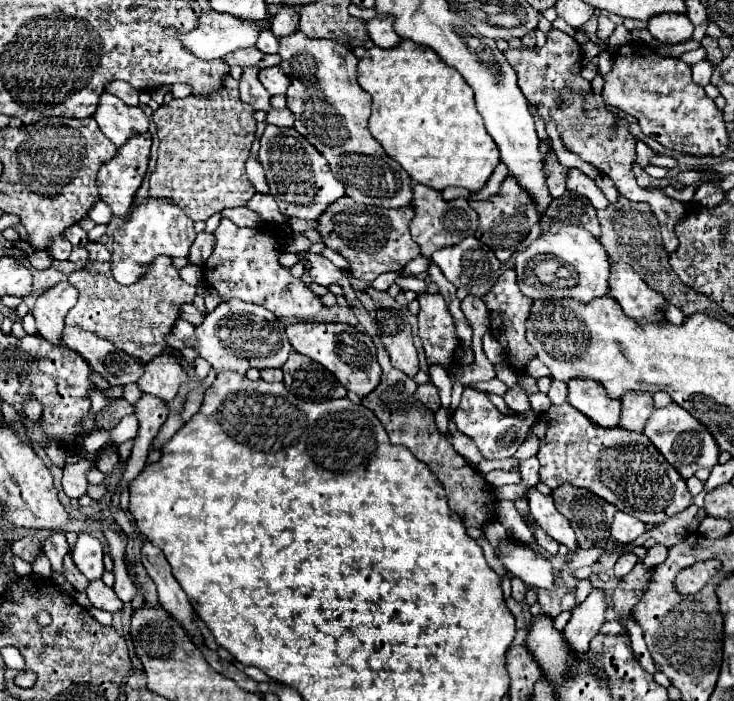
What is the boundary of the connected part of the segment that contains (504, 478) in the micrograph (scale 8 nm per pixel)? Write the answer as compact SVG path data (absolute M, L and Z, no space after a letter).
M493 470L485 474L485 480L491 482L493 486L503 486L503 484L519 484L521 474L519 472L505 472L505 470Z

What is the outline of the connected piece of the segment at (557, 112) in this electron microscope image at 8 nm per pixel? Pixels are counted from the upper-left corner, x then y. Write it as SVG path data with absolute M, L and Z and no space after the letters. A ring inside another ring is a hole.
M551 30L547 34L547 42L541 48L517 48L517 50L505 50L507 62L513 66L513 70L519 76L519 88L525 94L525 98L531 104L537 104L539 114L543 120L553 118L557 122L561 140L567 150L575 152L581 160L593 164L599 168L603 174L607 174L613 182L615 188L619 190L621 196L633 200L633 202L649 202L651 210L655 212L659 224L661 224L661 234L663 234L663 246L673 252L673 248L679 246L677 236L675 236L675 224L681 220L681 216L689 214L689 204L679 202L675 198L669 198L661 186L649 186L641 188L633 173L635 164L635 138L627 128L627 120L619 120L613 116L607 108L601 96L593 94L591 84L581 78L581 46L567 34L559 30ZM583 112L589 112L585 116ZM619 120L617 132L611 132L609 126Z

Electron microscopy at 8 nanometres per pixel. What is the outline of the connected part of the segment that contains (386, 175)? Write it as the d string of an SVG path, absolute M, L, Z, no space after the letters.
M295 32L279 40L281 68L291 78L287 90L287 108L295 114L295 130L303 134L329 162L337 180L345 184L347 196L359 204L381 206L381 208L403 208L413 200L411 176L393 158L381 150L381 142L369 134L368 120L371 114L369 94L357 84L357 64L359 60L351 50L333 40L311 40L303 32Z

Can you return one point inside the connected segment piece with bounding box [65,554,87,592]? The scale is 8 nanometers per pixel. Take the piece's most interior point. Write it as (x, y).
(72, 574)

